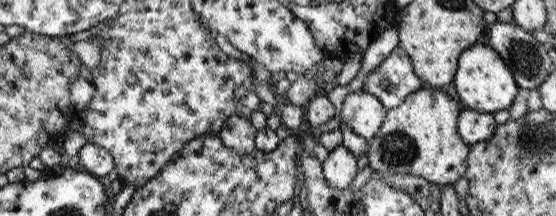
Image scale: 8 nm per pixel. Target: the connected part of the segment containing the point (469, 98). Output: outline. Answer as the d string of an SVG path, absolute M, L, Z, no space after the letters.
M487 41L476 43L463 55L463 63L458 63L459 79L455 80L455 93L469 110L479 110L483 113L495 114L497 111L509 109L517 91L519 91L518 82L511 70L511 67L502 59L490 46Z

